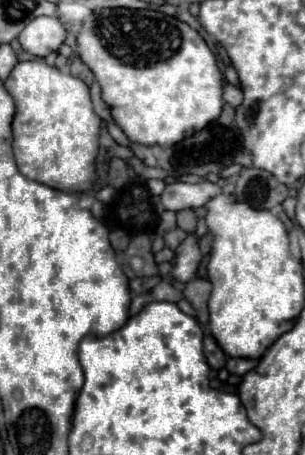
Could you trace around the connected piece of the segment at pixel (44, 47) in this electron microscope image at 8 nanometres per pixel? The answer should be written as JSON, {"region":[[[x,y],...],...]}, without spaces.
{"region":[[[36,17],[18,35],[18,41],[24,51],[36,57],[48,57],[66,41],[66,29],[56,17]]]}

